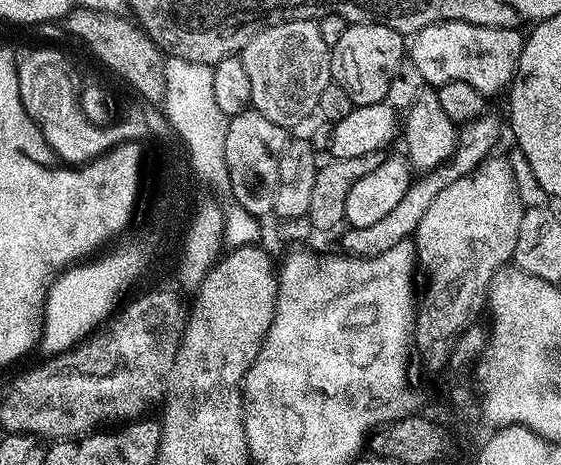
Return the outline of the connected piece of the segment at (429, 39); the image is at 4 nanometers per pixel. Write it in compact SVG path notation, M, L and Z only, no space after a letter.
M439 20L411 37L410 59L418 66L425 85L470 82L474 90L492 98L495 92L503 93L511 85L525 39L525 33L514 28L487 28L470 22Z

